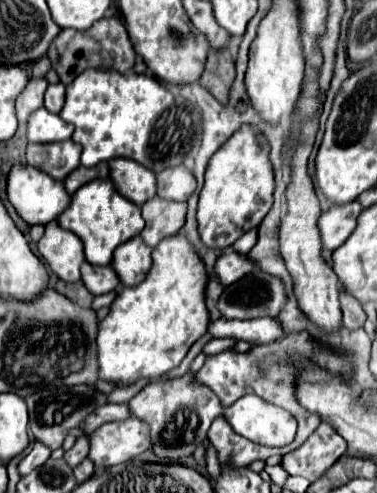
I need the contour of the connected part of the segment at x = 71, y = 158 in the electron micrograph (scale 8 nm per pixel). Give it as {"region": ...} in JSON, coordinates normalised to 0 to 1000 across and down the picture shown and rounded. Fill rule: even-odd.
{"region":[[[194,284],[141,292],[77,292],[66,320],[77,337],[125,349],[141,365],[172,365],[210,337],[215,300]]]}

